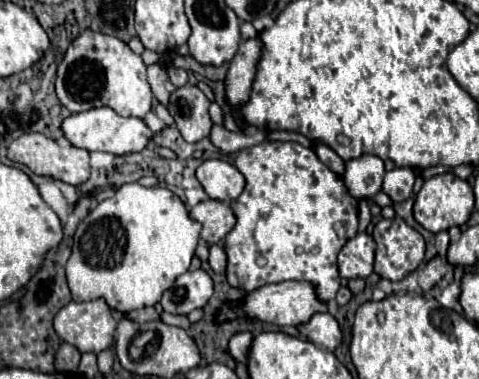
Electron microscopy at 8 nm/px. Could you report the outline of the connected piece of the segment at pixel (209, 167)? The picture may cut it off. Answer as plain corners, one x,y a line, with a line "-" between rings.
222,159
204,161
196,169
196,177
204,191
208,193
208,197
218,199
222,203
230,203
232,199
236,199
246,183
242,173

